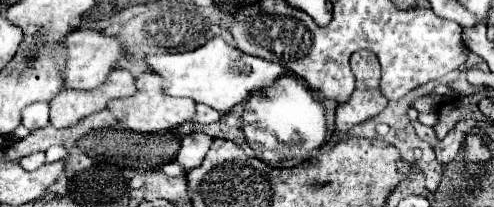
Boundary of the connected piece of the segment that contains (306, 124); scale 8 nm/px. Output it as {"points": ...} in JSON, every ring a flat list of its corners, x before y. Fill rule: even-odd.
{"points":[[288,73,274,87,264,93,254,93,242,113,242,135,226,135,226,115,212,125,200,123,186,123,174,133,188,135,188,133,206,133,210,137,230,139,246,149,248,155,266,161,272,167,292,167,310,157,310,151,320,147,326,141,326,113,318,97,300,81,300,77],[272,159,272,161,270,161]]}

